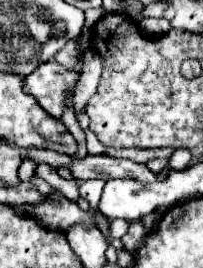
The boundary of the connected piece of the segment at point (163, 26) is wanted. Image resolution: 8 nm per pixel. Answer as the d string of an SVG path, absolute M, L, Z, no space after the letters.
M143 19L139 27L149 35L163 35L171 29L171 23L167 19Z

